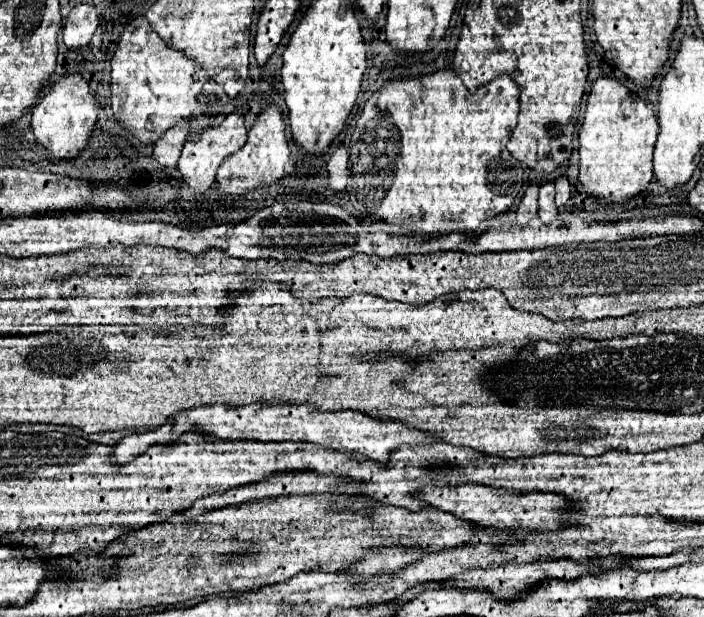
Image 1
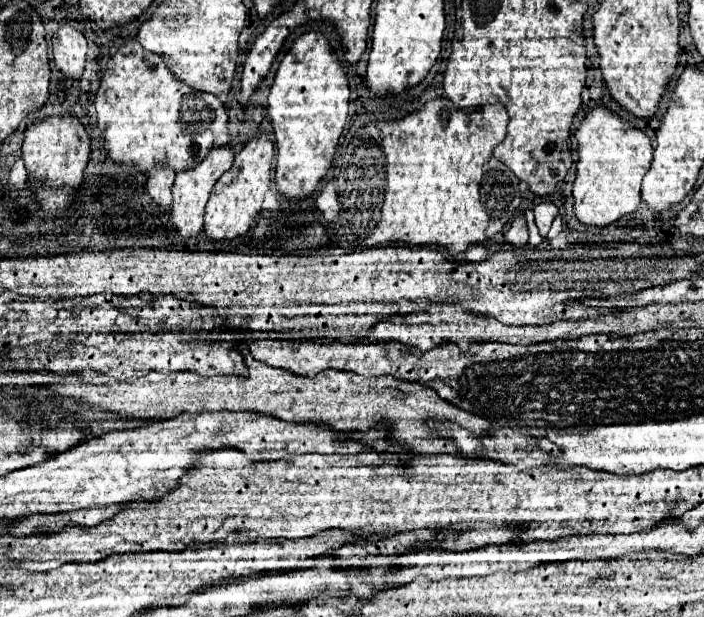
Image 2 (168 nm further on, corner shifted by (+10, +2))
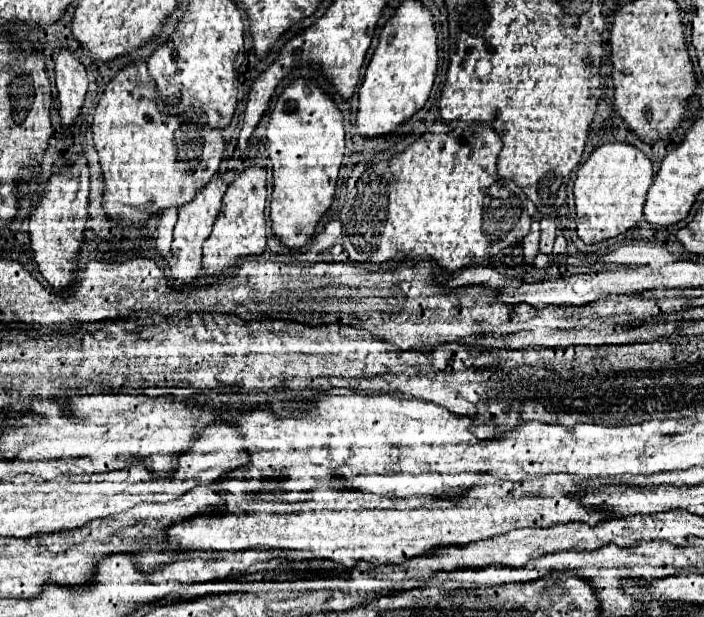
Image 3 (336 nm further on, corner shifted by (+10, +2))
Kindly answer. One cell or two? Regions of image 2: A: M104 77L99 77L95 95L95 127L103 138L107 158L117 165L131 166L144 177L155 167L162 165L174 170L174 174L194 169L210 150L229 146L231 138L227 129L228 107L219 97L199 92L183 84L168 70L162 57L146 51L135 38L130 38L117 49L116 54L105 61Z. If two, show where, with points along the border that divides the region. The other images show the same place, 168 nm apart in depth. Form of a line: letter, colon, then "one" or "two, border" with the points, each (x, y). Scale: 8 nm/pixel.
A: one

